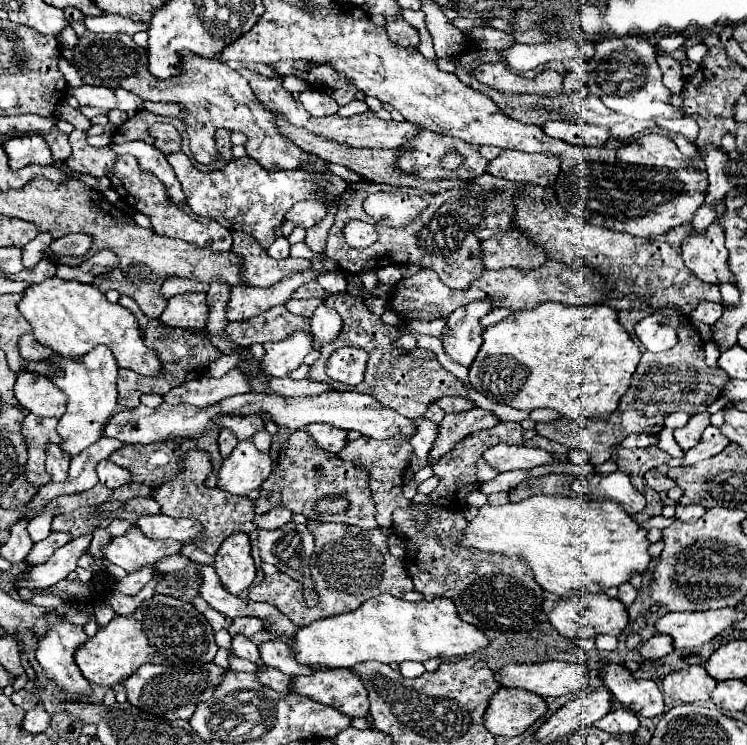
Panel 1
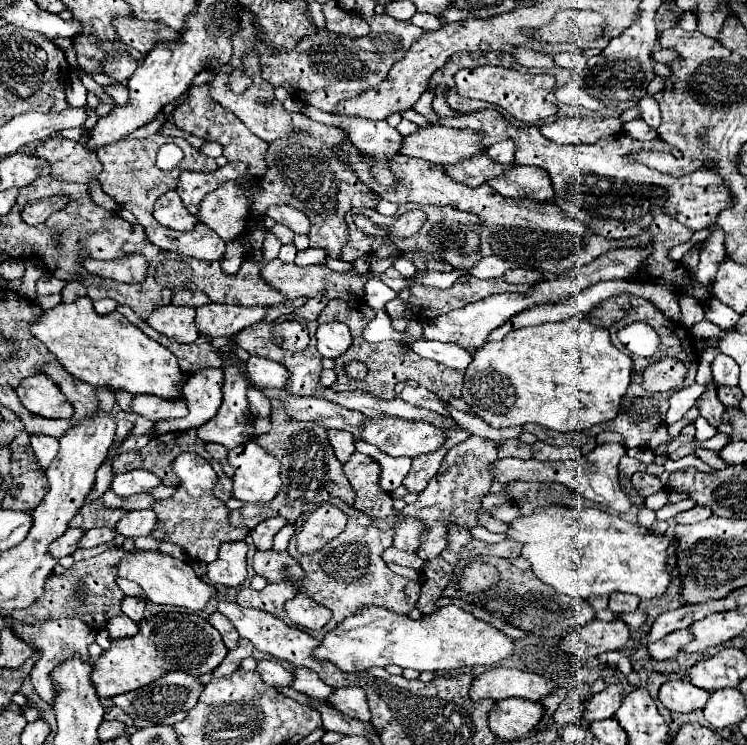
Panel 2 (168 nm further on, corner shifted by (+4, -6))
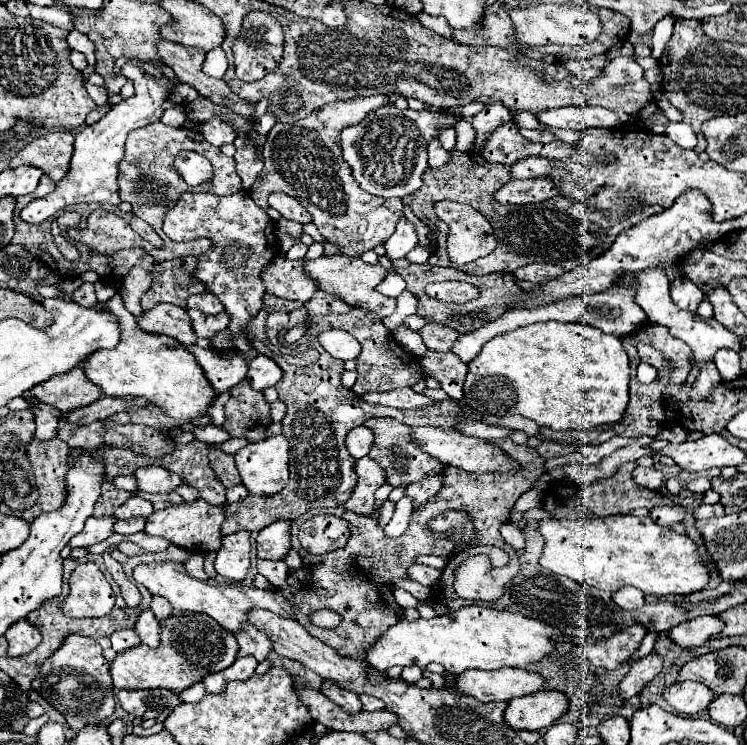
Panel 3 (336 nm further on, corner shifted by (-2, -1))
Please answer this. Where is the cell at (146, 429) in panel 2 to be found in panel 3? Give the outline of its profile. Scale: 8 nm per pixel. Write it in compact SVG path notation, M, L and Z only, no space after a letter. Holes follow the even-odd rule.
M133 475L113 477L111 483L113 483L117 489L125 489L125 491L135 491L135 489L137 489L137 485L135 485L135 477Z

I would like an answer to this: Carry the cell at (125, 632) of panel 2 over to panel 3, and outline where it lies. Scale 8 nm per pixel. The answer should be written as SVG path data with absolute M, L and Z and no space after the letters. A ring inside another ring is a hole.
M121 629L121 631L117 631L115 635L111 635L111 645L113 645L113 649L115 649L117 653L129 649L131 645L135 647L135 645L139 645L139 643L141 643L141 639L139 639L139 635L137 635L135 629Z

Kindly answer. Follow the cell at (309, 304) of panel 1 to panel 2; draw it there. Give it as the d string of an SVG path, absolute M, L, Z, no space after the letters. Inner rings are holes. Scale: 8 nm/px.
M315 296L315 298L307 300L301 308L297 308L295 314L297 314L299 318L303 318L303 320L317 320L317 316L319 316L321 310L325 308L325 304L327 304L327 298L325 298L325 296Z

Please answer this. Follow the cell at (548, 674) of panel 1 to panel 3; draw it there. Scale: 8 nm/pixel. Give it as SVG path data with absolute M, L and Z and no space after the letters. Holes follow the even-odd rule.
M503 667L495 671L483 669L465 671L457 677L455 687L459 687L461 693L467 693L483 703L489 703L489 701L511 701L513 697L535 693L543 689L543 683L545 679L541 679L539 673Z

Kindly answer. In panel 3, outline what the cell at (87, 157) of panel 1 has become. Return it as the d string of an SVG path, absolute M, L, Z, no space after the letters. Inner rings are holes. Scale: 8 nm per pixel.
M49 131L33 141L29 141L9 163L9 167L17 167L17 165L33 165L33 167L41 167L53 181L59 181L67 175L69 171L69 161L73 155L73 133L71 131Z

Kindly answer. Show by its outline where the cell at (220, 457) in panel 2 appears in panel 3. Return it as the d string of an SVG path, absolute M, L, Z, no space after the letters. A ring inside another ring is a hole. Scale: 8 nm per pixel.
M211 447L209 451L209 459L211 459L211 467L215 469L217 477L223 481L225 487L235 487L241 483L241 477L237 473L237 467L235 467L235 461L233 461L233 455L217 449L217 447Z

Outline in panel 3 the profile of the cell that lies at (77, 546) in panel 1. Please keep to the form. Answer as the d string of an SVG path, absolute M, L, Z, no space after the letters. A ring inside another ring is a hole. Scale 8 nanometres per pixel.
M133 517L133 519L125 519L125 521L115 521L113 531L121 533L121 535L131 535L131 533L143 531L143 525L145 525L145 519Z

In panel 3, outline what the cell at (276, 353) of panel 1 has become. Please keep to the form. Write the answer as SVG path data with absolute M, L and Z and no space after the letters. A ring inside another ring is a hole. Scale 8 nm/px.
M257 355L247 371L247 381L257 391L265 391L267 387L273 387L275 383L279 383L281 377L283 377L281 367L271 357L265 355Z

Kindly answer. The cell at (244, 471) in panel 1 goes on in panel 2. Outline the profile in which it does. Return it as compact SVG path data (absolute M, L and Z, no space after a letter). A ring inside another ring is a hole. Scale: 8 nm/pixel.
M255 440L229 450L229 464L235 470L233 498L243 502L269 502L281 488L281 464Z

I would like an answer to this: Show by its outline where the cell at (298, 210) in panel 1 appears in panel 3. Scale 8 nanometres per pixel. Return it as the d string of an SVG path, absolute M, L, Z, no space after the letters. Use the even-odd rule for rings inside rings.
M271 193L269 195L269 205L273 209L277 209L285 219L291 219L291 221L297 221L301 225L305 223L311 223L311 215L307 215L307 209L301 207L301 203L289 195L283 195L283 193Z

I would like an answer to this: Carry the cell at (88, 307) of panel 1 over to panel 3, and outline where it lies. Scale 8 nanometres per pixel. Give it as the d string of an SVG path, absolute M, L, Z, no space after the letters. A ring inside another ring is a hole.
M119 295L107 303L95 303L95 309L111 311L119 323L121 339L113 349L93 351L83 359L83 369L89 381L101 387L109 397L145 397L153 405L165 409L165 413L177 421L193 421L207 415L207 407L215 399L215 391L207 383L195 357L173 337L147 333L137 325L137 319L125 309Z

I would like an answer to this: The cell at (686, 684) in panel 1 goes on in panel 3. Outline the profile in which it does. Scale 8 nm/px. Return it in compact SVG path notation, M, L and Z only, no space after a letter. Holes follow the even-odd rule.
M677 681L663 691L663 697L675 711L685 715L695 715L709 707L715 693L703 683Z

